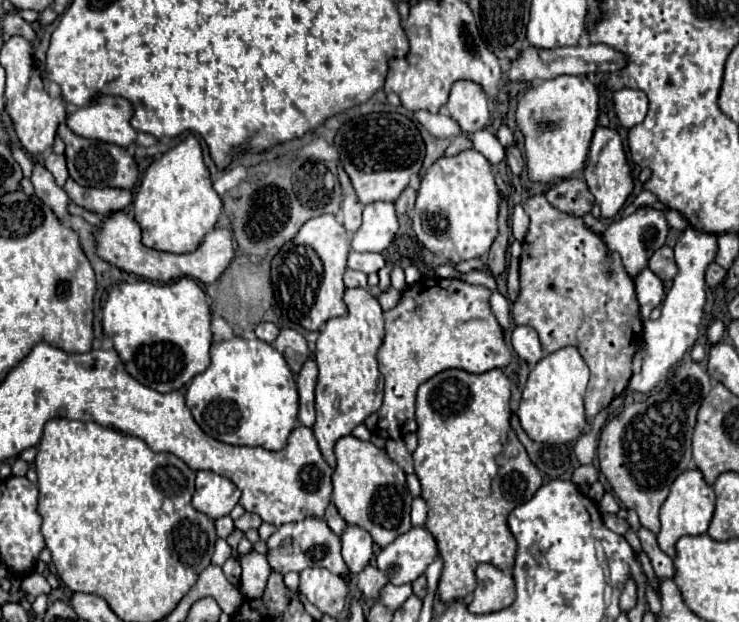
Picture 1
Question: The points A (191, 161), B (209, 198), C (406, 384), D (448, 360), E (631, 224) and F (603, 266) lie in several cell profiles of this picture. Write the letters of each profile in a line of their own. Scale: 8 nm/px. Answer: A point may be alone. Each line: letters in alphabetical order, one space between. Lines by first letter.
A B
C D
E
F

